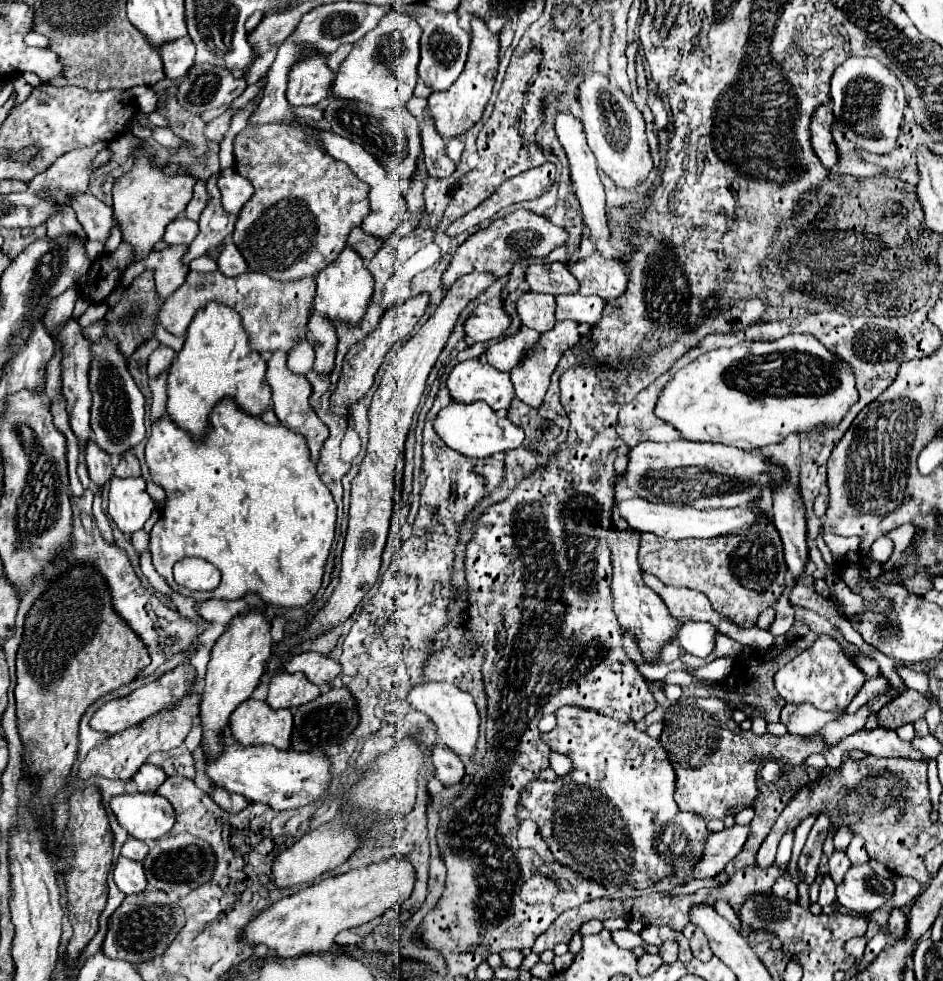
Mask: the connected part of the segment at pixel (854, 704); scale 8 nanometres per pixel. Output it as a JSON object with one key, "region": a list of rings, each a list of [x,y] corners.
{"region":[[[884,676],[867,680],[846,708],[846,712],[855,713],[862,706],[866,705],[870,698],[878,696],[880,692],[887,690],[888,687],[889,681]]]}

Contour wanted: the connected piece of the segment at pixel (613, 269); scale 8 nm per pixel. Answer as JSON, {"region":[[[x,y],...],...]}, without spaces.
{"region":[[[590,254],[568,266],[570,274],[580,280],[580,294],[596,294],[604,300],[620,296],[628,284],[628,276],[614,258],[604,258],[600,254]]]}

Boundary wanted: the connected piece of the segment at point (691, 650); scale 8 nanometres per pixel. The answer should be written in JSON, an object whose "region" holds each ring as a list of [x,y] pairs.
{"region":[[[686,622],[680,626],[678,642],[688,654],[706,658],[714,648],[716,632],[716,626],[712,626],[710,622]]]}

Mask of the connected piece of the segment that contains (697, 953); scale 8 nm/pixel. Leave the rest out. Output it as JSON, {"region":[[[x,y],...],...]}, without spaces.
{"region":[[[700,928],[694,930],[694,934],[690,938],[690,948],[692,948],[694,958],[698,958],[702,962],[708,962],[712,958],[712,950],[708,948],[708,940],[706,940],[704,932],[700,932]]]}

